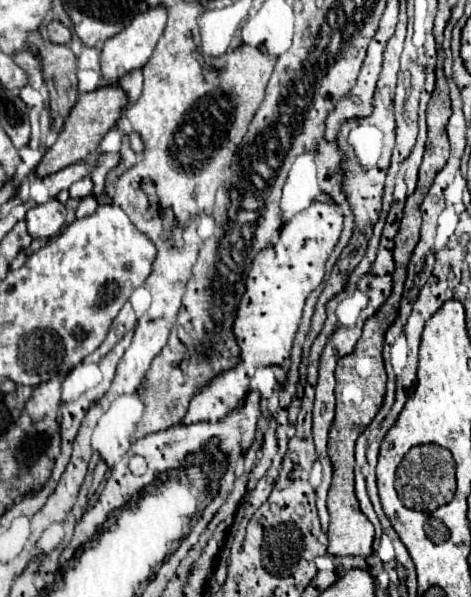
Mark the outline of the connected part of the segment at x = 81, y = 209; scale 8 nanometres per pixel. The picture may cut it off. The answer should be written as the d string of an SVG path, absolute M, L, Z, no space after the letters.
M91 195L81 199L75 212L76 218L79 219L93 214L97 207L98 202L95 196Z

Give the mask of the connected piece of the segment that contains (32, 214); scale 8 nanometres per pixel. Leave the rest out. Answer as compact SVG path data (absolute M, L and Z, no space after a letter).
M51 198L47 204L31 208L25 216L31 238L49 240L55 234L59 234L65 224L65 214L67 214L65 206L55 198Z

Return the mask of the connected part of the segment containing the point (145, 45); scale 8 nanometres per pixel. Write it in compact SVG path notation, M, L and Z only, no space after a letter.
M153 6L149 10L145 10L143 14L135 16L133 22L129 26L125 26L119 34L111 36L101 50L101 74L103 74L103 84L113 84L117 82L123 74L127 74L133 68L143 68L147 64L147 60L151 58L151 52L157 44L157 40L161 38L163 30L165 30L165 22L167 22L167 10L165 6Z

